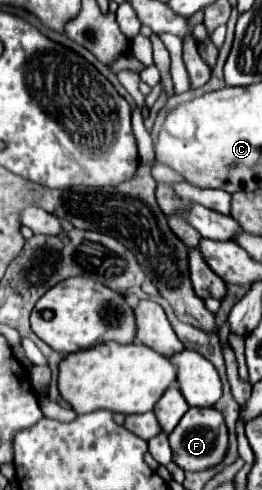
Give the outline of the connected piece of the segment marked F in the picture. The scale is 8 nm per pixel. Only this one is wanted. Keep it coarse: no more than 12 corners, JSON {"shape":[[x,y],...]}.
{"shape":[[189,408],[169,434],[173,462],[223,460],[227,428],[215,408]]}

